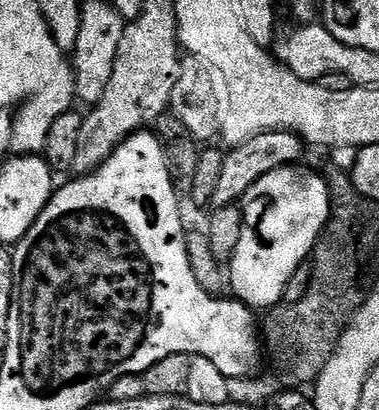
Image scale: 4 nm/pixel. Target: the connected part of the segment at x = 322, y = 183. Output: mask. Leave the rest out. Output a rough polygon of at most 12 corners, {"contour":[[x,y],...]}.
{"contour":[[287,166],[240,201],[233,299],[283,303],[330,221],[325,175]]}

